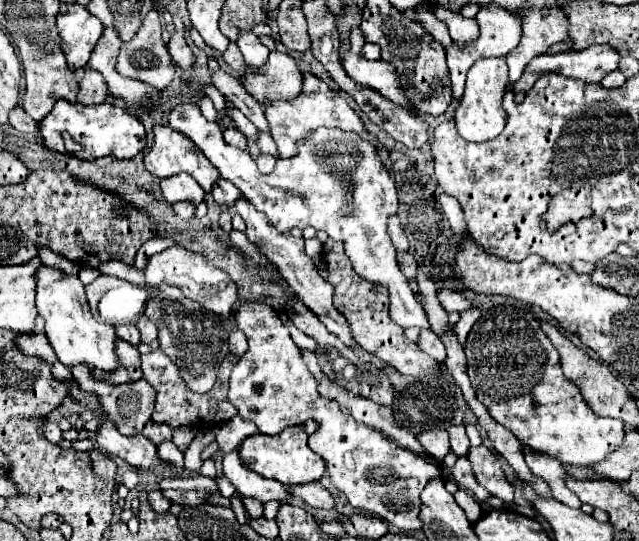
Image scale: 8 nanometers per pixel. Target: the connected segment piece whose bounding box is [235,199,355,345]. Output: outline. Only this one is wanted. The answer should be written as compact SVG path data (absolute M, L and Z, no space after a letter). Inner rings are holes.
M241 199L235 203L237 213L245 219L247 223L247 231L245 235L275 263L275 267L279 269L281 277L289 283L289 287L293 289L293 293L319 317L319 321L333 333L337 335L345 345L355 345L355 337L351 333L351 327L347 323L347 319L333 307L333 287L331 283L327 283L325 279L319 277L315 263L311 261L311 257L307 257L305 249L303 249L303 239L295 239L291 235L283 235L277 233L277 229L271 229L267 217L263 217L263 213L259 213L247 199Z

